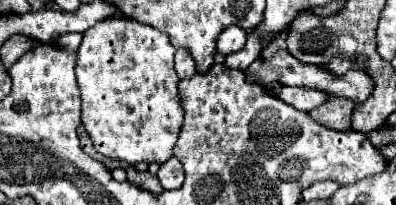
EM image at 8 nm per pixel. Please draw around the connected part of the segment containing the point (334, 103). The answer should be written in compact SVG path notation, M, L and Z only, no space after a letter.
M330 96L324 106L310 110L310 116L312 120L316 120L318 124L330 130L352 130L352 122L350 122L352 110L354 110L352 100Z

